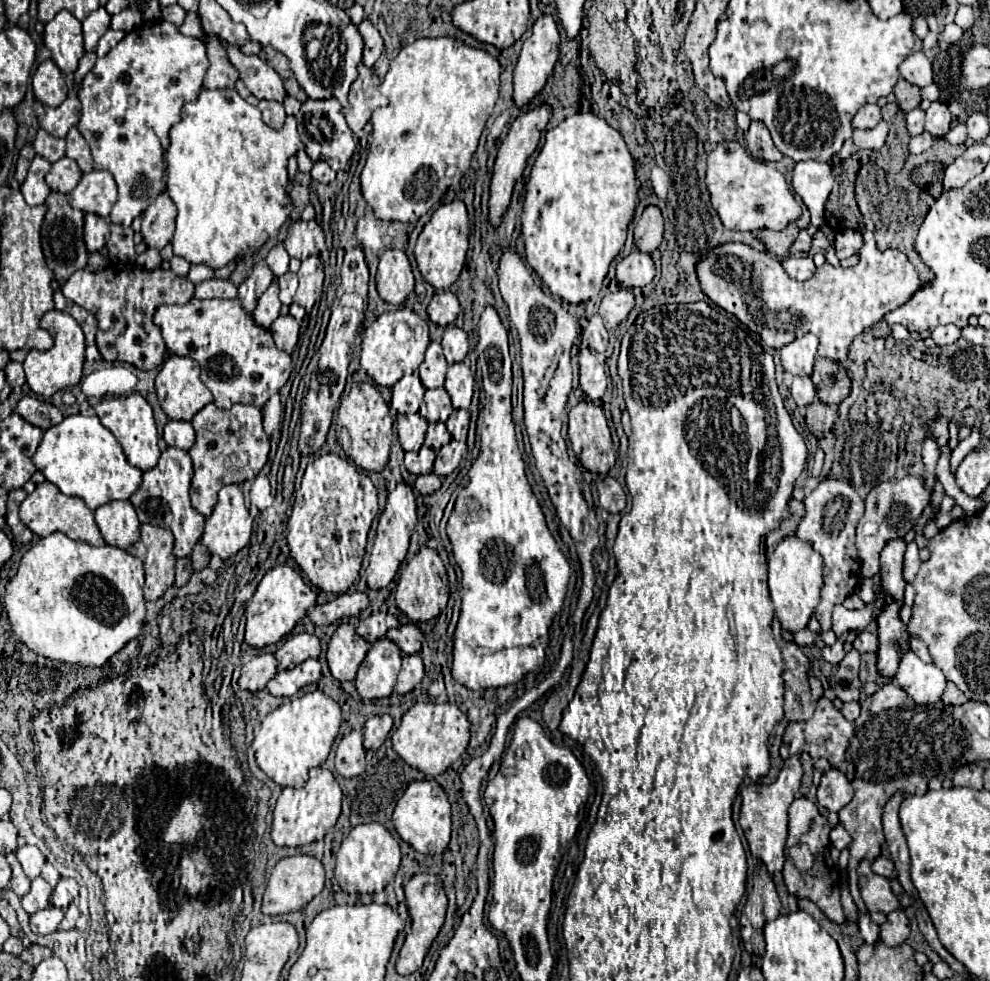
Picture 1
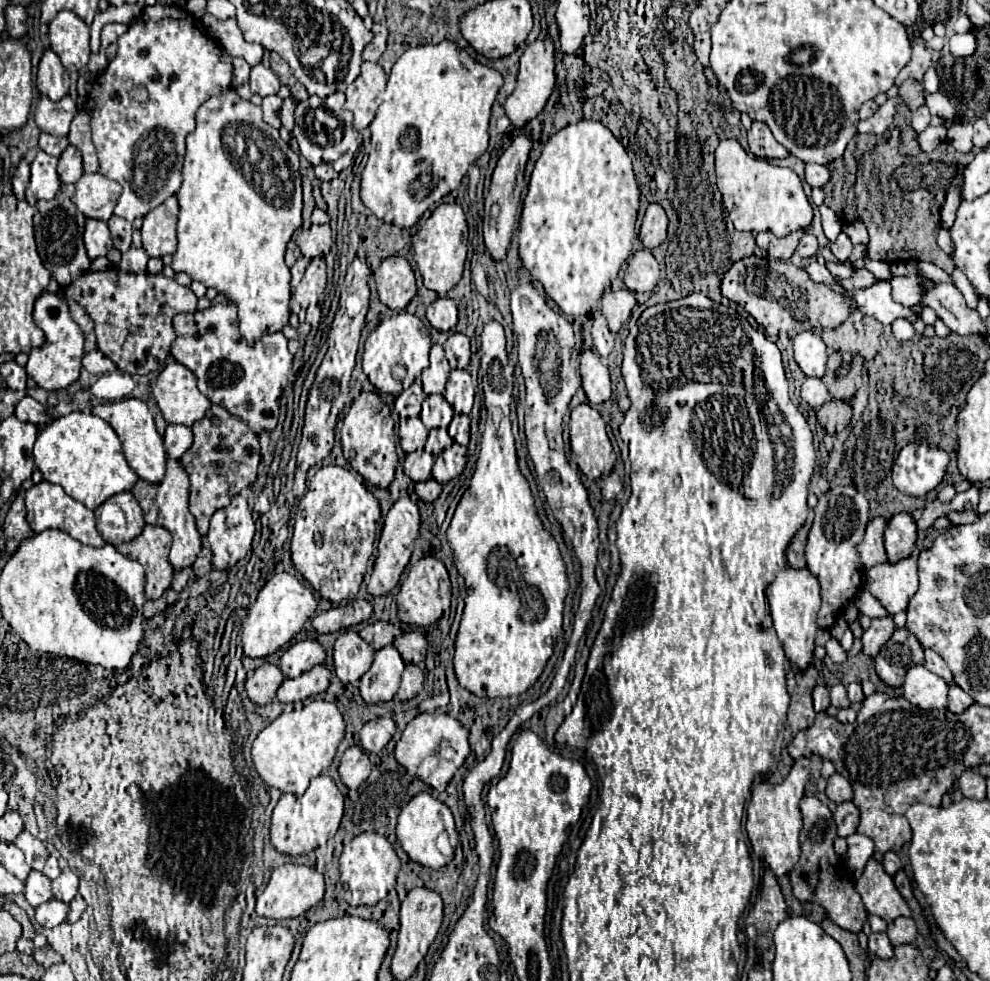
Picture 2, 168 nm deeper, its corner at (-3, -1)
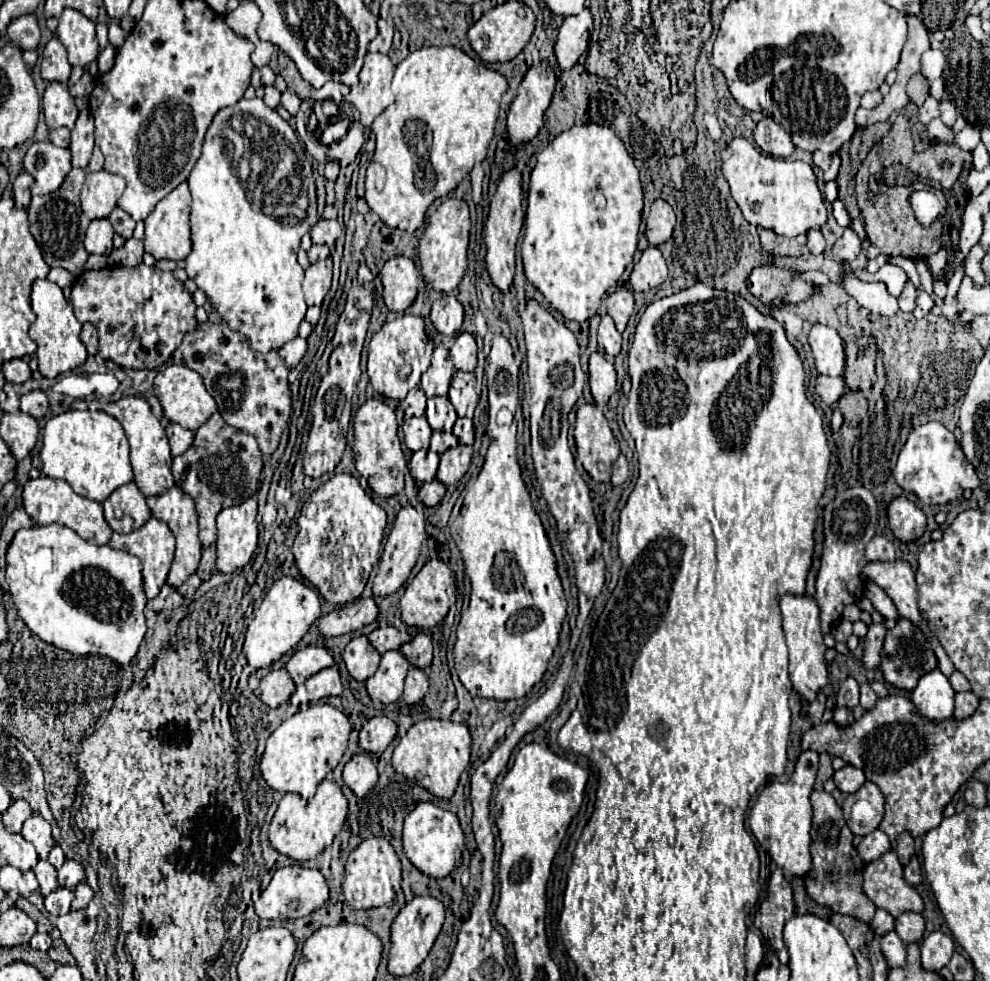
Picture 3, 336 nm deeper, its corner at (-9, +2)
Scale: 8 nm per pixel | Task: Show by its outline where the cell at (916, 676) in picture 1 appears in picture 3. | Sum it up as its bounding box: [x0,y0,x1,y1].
[911,669,955,721]

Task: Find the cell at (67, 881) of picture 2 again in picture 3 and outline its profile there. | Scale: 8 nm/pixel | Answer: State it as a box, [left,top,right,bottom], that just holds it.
[59,859,85,889]

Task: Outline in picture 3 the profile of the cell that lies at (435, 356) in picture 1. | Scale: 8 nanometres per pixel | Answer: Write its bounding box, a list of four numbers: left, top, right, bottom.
[421,345,455,397]

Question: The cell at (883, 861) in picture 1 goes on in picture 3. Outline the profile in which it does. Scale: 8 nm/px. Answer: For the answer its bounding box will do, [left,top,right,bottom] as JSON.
[897,833,913,865]

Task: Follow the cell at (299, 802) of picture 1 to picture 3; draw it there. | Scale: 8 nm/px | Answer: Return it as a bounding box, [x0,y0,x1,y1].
[269,779,347,861]

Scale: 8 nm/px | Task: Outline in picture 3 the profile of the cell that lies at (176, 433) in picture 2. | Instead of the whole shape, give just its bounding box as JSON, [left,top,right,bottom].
[165,423,195,457]

